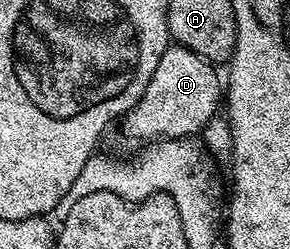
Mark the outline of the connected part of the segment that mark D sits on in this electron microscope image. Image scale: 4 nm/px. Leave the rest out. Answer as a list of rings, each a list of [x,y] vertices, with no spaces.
[[[167,47],[152,81],[144,89],[140,101],[121,120],[122,131],[130,139],[185,139],[201,132],[208,121],[219,114],[224,99],[224,83],[218,80],[215,64],[192,53],[192,49]]]

